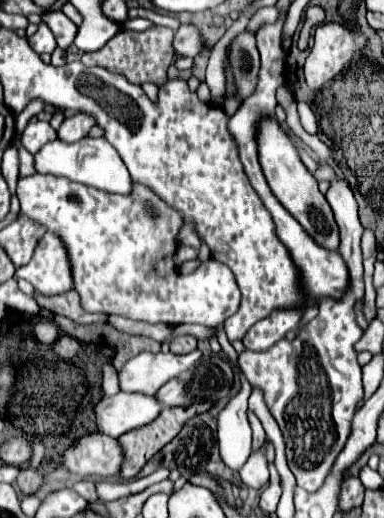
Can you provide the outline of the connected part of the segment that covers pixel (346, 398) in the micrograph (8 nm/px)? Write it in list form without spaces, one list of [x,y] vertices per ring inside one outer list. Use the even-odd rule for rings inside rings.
[[[330,181],[326,199],[340,227],[338,253],[344,257],[350,269],[350,289],[340,301],[330,297],[322,299],[320,313],[298,331],[294,341],[282,339],[268,351],[260,353],[246,349],[238,357],[248,383],[264,393],[264,401],[284,433],[288,465],[296,475],[298,485],[306,491],[316,491],[326,481],[336,457],[340,455],[340,449],[344,449],[348,441],[348,433],[352,431],[352,417],[360,397],[364,397],[360,365],[352,347],[364,335],[364,329],[356,323],[354,311],[356,301],[364,297],[360,251],[360,237],[364,227],[358,221],[358,205],[346,181]]]

